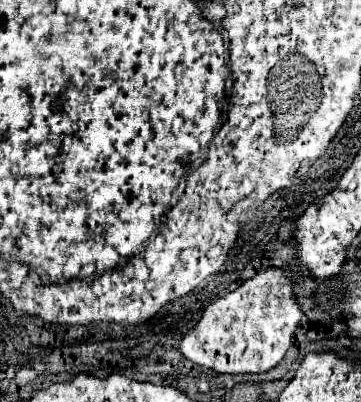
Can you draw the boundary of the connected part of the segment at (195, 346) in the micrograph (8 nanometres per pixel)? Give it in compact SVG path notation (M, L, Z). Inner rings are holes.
M296 255L284 267L268 267L256 273L252 279L244 281L236 291L216 299L206 307L198 325L180 343L182 355L194 361L196 365L212 369L216 373L264 373L272 369L274 365L280 363L280 359L288 351L292 343L292 333L296 331L302 319L300 301L298 295L294 293L294 287L302 287L302 285L304 281L302 281L302 271Z

